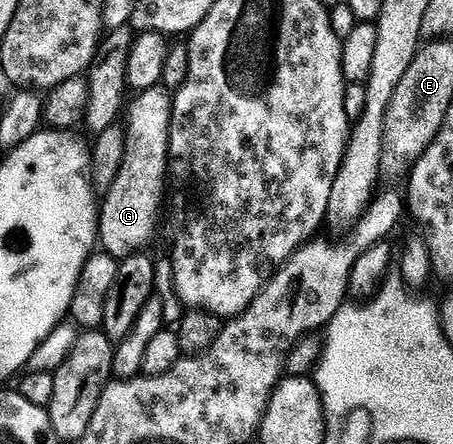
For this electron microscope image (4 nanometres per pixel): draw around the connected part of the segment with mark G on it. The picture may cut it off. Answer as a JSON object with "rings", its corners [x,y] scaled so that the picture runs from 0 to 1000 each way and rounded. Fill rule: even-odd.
{"rings":[[[360,198],[318,203],[287,223],[276,248],[278,311],[256,403],[234,421],[236,448],[214,482],[214,536],[225,561],[256,586],[313,565],[333,536],[338,491],[360,437],[360,396],[373,383],[380,218]]]}

